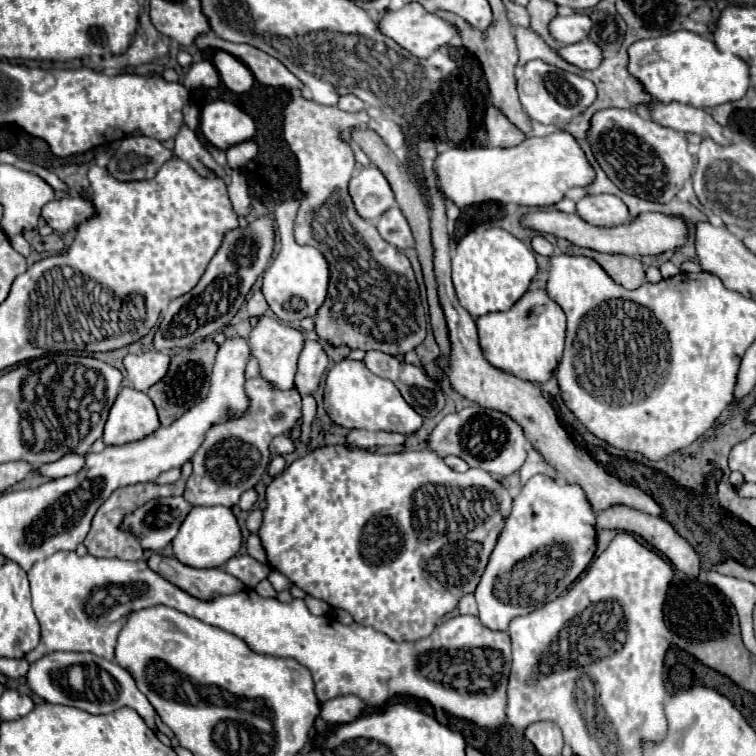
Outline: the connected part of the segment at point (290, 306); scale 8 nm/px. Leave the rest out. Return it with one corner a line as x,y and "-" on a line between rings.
294,197
277,203
274,207
273,212
280,234
280,252
276,254
272,266
264,272
264,280
262,280
262,294
270,310
282,322
300,322
306,316
314,316
328,292
328,262
324,260
324,256
320,256
316,248
300,246
292,238
292,229
299,206
300,199

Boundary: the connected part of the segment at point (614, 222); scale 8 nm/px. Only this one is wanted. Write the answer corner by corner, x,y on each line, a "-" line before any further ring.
612,194
580,198
576,202
576,212
584,222
600,228
628,224
628,208
624,208
624,202

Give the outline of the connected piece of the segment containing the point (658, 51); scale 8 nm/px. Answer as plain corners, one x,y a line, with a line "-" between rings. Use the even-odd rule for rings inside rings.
688,30
638,40
628,48
628,54
628,70
632,76
636,76
644,88
648,88
652,98
664,100
664,104
676,100
696,108
714,108
718,104
744,98
750,86
750,68
744,60
734,54
720,52
710,38

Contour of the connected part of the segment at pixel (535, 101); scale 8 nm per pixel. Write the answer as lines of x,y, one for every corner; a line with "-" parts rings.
532,60
524,66
524,76
518,80
518,96
532,120
560,128
596,100
596,88
590,80
582,76
564,72
542,60

